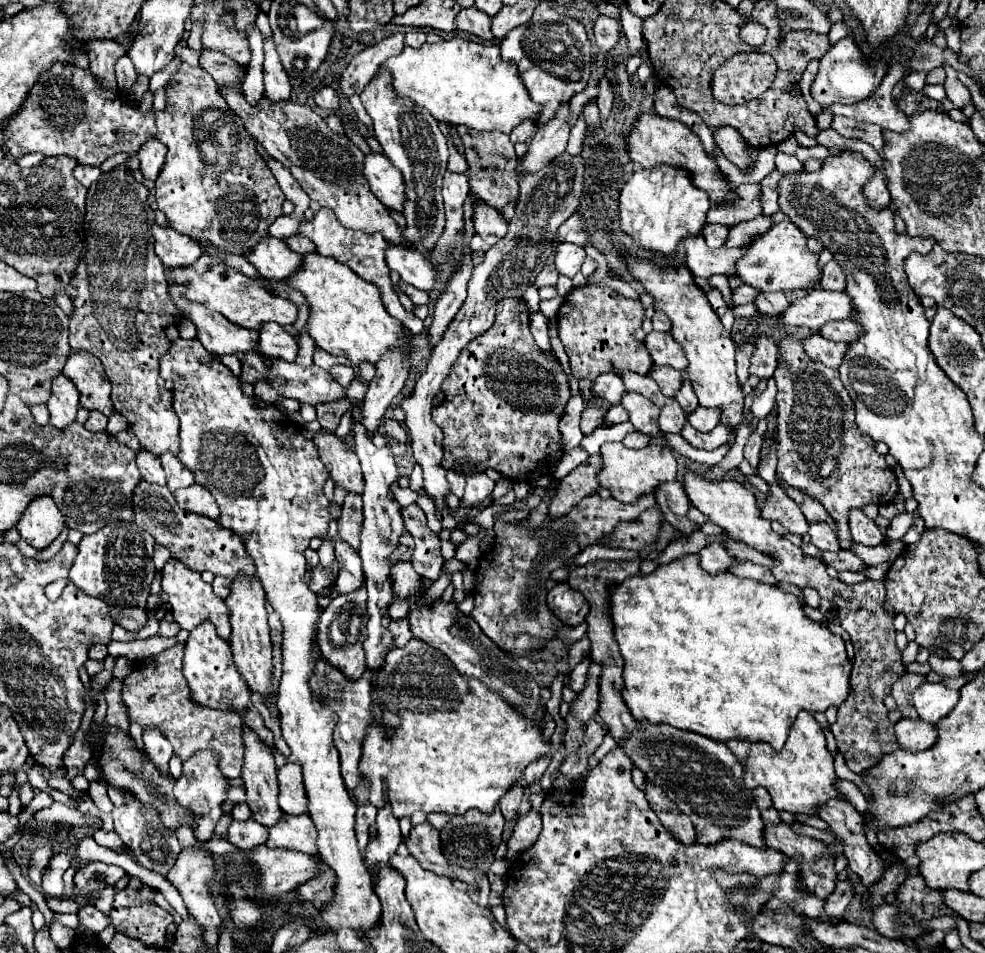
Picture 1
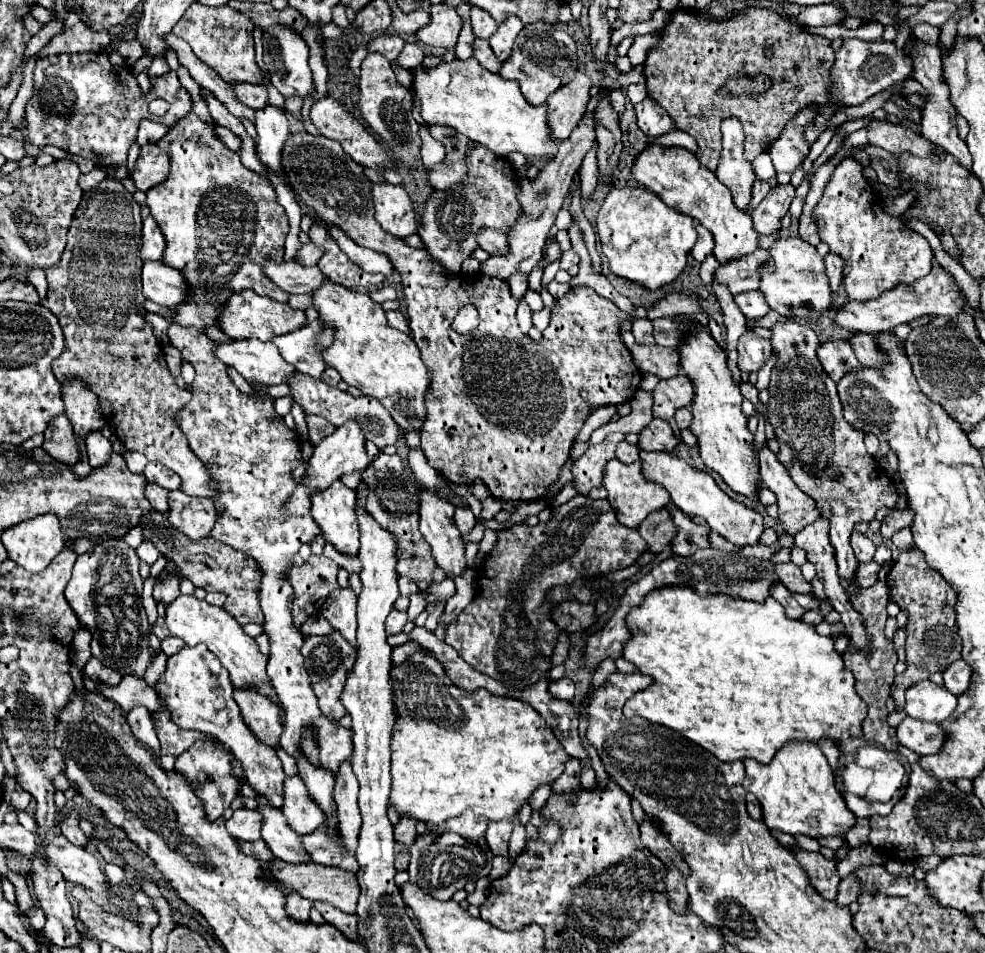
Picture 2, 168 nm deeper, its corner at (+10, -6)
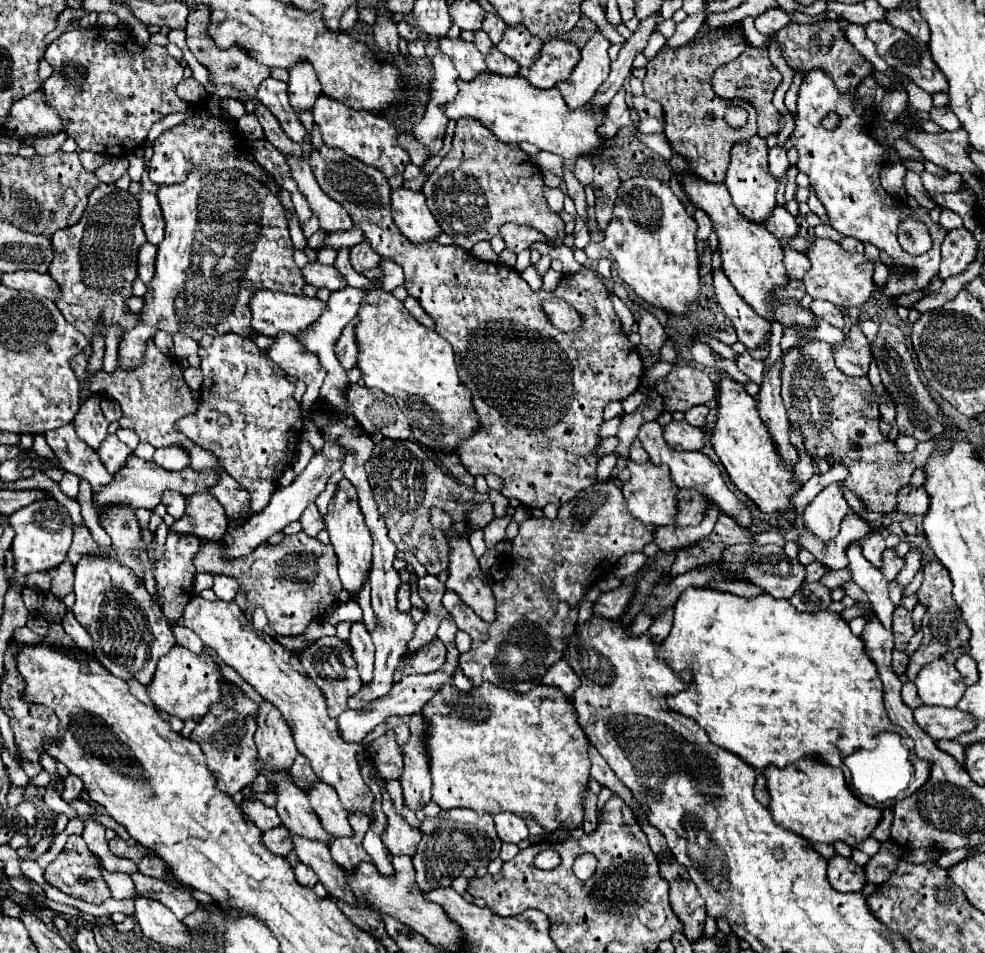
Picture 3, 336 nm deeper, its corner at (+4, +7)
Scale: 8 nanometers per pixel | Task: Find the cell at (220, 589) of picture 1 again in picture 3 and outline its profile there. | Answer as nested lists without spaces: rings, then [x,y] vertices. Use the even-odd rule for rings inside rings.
[[[217,575],[217,577],[215,577],[213,591],[215,591],[215,595],[217,595],[219,599],[223,599],[223,601],[233,601],[237,589],[239,589],[239,583],[237,583],[233,577],[227,577],[227,575]]]

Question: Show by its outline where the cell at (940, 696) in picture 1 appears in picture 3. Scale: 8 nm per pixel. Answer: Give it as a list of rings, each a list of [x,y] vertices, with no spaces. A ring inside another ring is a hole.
[[[943,659],[927,663],[919,671],[915,685],[925,705],[955,707],[965,693],[965,683],[961,679],[961,673],[955,669],[953,663],[947,663]]]

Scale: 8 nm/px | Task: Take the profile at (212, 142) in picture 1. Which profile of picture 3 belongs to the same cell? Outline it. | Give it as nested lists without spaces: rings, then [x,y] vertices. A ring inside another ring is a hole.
[[[193,169],[187,175],[187,181],[179,183],[179,185],[161,185],[159,189],[159,203],[161,203],[161,211],[163,211],[163,219],[165,219],[165,239],[159,243],[157,247],[157,261],[155,261],[155,277],[153,281],[147,285],[147,293],[143,297],[145,305],[141,309],[139,321],[135,325],[135,329],[123,333],[121,341],[119,341],[119,363],[125,371],[133,371],[139,365],[143,365],[143,357],[145,357],[145,347],[147,341],[155,337],[157,331],[167,331],[169,335],[173,333],[185,333],[189,337],[193,337],[195,341],[199,341],[203,335],[225,335],[225,333],[235,333],[241,337],[251,337],[257,331],[251,327],[251,309],[249,309],[249,301],[251,297],[261,291],[261,289],[271,289],[271,291],[281,291],[281,293],[291,293],[291,295],[301,295],[303,287],[307,285],[301,269],[295,265],[293,261],[293,243],[289,237],[289,227],[287,227],[287,219],[283,217],[283,205],[279,201],[279,197],[271,197],[269,189],[261,183],[255,181],[253,177],[249,177],[247,173],[241,171],[203,171],[203,169]]]

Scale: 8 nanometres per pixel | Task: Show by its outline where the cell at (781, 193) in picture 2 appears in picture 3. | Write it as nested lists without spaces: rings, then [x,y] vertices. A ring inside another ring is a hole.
[[[775,207],[775,213],[771,215],[771,221],[767,221],[765,229],[771,231],[779,239],[781,245],[785,245],[789,241],[789,237],[797,235],[795,217],[789,215],[785,207]]]

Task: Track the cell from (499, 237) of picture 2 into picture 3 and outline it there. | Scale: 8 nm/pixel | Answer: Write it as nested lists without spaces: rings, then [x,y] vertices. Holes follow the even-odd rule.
[[[517,223],[503,225],[501,235],[505,239],[507,249],[511,249],[513,253],[521,253],[523,249],[529,249],[533,243],[547,243],[549,247],[555,247],[551,239],[547,239],[543,233],[527,225],[517,225]]]

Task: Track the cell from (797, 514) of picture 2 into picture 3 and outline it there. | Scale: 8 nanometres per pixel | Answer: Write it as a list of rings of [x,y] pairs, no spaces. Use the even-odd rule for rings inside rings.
[[[777,359],[769,371],[763,373],[763,381],[757,393],[757,411],[763,423],[769,427],[781,459],[793,467],[797,463],[797,449],[789,441],[789,417],[781,401],[781,359]]]

